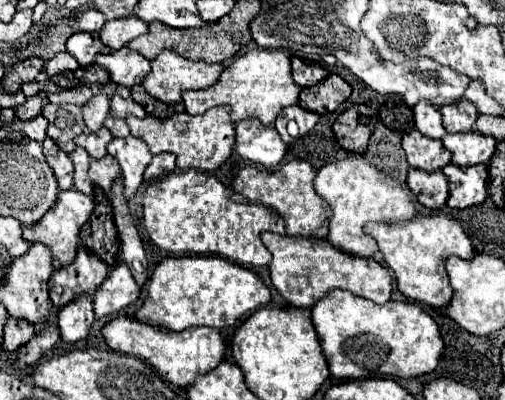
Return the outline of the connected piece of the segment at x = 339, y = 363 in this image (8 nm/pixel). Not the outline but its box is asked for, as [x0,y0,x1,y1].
[312,291,444,379]

